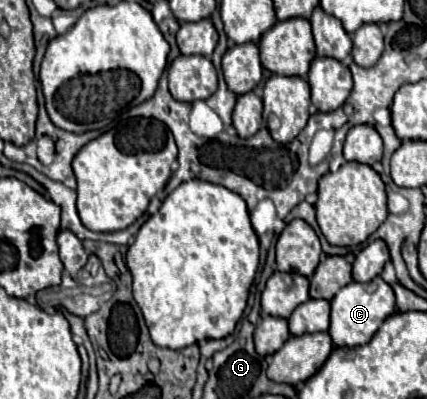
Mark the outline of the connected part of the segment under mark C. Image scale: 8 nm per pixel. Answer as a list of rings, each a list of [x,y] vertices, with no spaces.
[[[376,277],[374,283],[348,283],[342,287],[336,297],[330,301],[332,315],[330,315],[330,337],[336,347],[356,347],[368,343],[374,333],[380,329],[386,317],[390,317],[396,309],[394,303],[394,291],[388,283],[382,281],[382,277]]]

